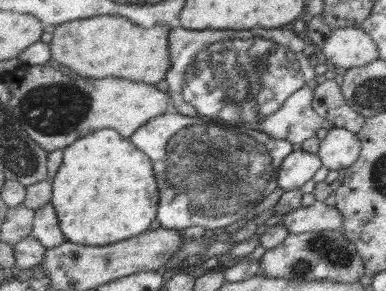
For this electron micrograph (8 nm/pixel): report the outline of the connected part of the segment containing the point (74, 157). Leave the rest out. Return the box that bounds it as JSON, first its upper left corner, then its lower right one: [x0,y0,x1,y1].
[50,129,159,246]

